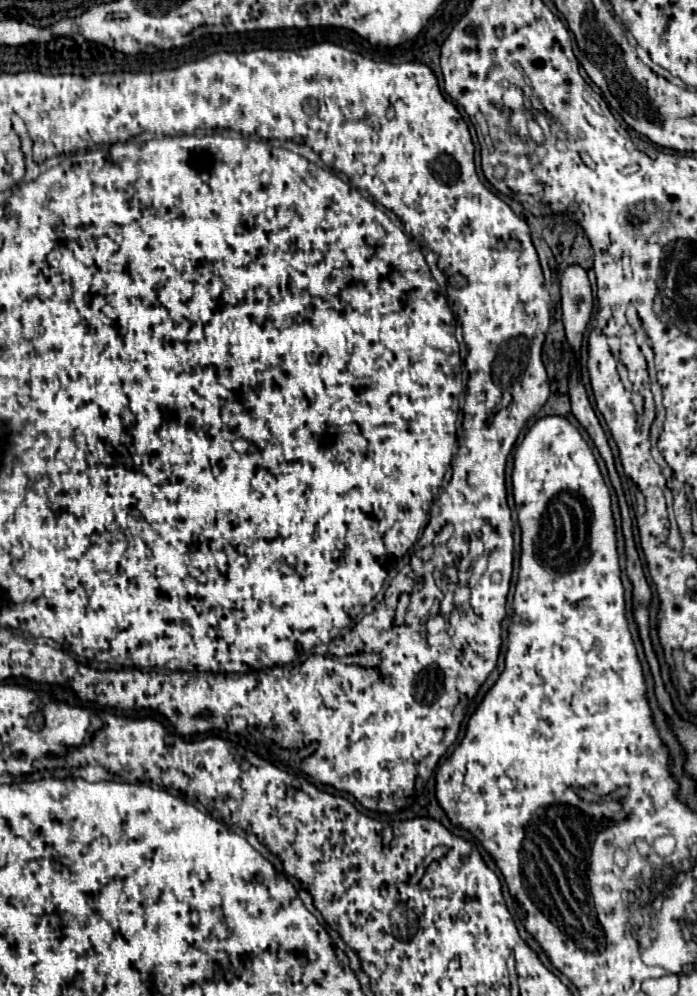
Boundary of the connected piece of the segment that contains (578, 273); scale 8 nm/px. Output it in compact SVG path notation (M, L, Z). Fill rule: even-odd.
M568 266L560 278L560 292L566 338L572 349L578 352L594 308L594 298L586 270L582 266Z

